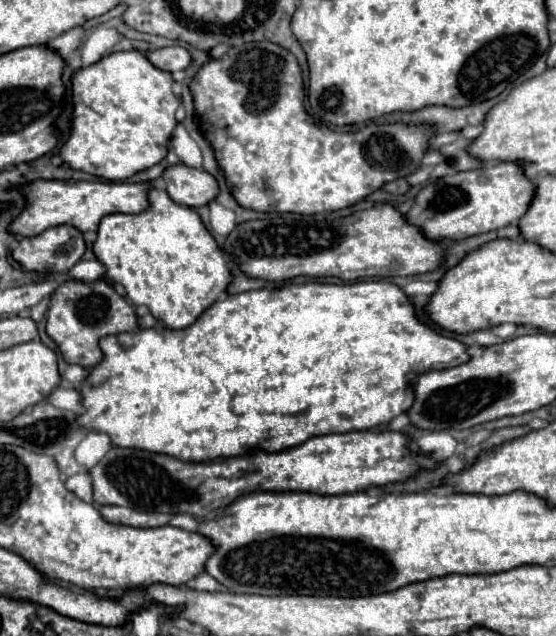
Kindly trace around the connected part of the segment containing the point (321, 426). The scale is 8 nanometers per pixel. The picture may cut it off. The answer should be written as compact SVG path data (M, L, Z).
M361 281L361 283L345 283L345 285L331 285L331 283L287 283L277 289L259 289L247 291L239 295L227 295L223 301L215 301L209 309L205 309L197 321L185 329L167 329L167 327L151 327L151 329L137 329L129 333L119 333L115 337L103 337L99 343L103 351L103 359L99 365L91 367L85 381L77 389L81 395L81 403L85 413L77 415L77 423L81 423L87 431L105 433L115 447L127 449L143 449L161 455L173 455L175 459L185 461L209 461L217 457L235 457L245 455L251 449L263 451L281 451L287 447L295 447L309 437L327 435L327 433L349 433L349 431L367 431L377 425L387 425L393 417L405 413L413 403L413 391L409 383L427 371L435 369L449 369L469 361L465 353L465 345L435 333L431 327L417 321L413 305L409 303L407 295L393 283L387 281Z

